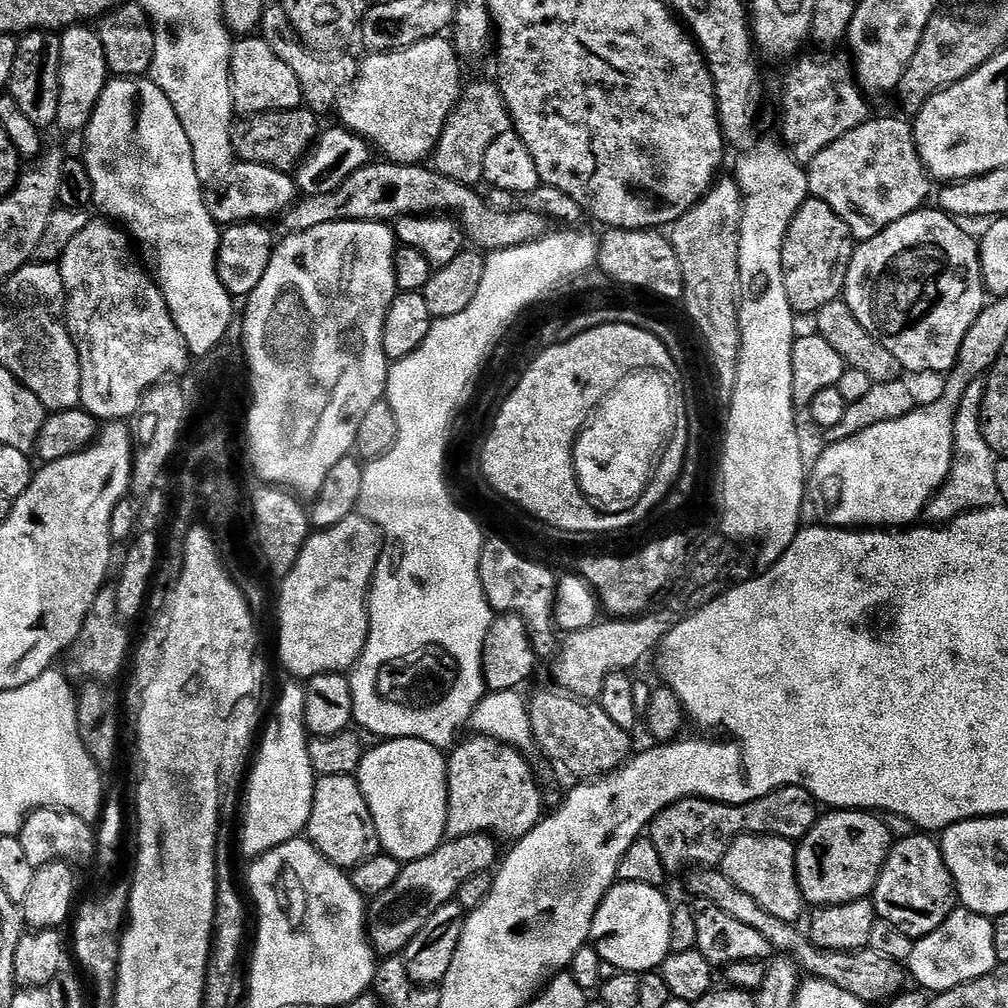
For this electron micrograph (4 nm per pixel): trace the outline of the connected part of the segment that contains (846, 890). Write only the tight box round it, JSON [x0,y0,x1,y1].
[796,810,894,909]

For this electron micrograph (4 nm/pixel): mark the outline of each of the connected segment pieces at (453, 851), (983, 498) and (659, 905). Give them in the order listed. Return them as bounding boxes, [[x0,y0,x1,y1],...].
[[367,832,498,958],[923,383,1001,525],[591,884,673,974]]

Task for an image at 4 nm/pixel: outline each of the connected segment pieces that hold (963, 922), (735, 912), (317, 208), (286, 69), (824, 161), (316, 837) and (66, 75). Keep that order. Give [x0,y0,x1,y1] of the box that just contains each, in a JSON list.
[[906,906,998,994],[687,866,906,1006],[278,162,550,253],[232,34,304,118],[806,116,934,242],[306,775,381,870],[55,26,110,133]]

